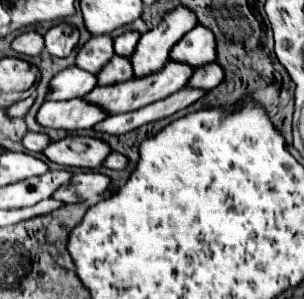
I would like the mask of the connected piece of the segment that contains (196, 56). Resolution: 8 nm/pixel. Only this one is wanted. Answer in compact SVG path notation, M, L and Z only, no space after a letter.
M195 26L179 40L179 44L171 48L171 58L177 62L185 62L193 68L215 62L217 50L215 50L213 34L205 26Z

